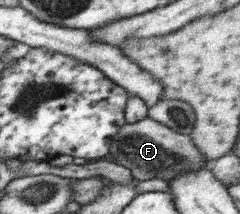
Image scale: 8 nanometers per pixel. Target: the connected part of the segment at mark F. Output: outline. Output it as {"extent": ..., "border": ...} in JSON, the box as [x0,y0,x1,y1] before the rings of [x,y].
{"extent":[106,116,208,181],"border":[[[149,116],[136,122],[125,122],[118,127],[108,153],[110,158],[106,158],[106,160],[128,168],[136,180],[158,177],[168,181],[180,173],[200,169],[208,163],[204,154],[193,146],[189,135],[178,134],[174,129],[152,120]]]}

